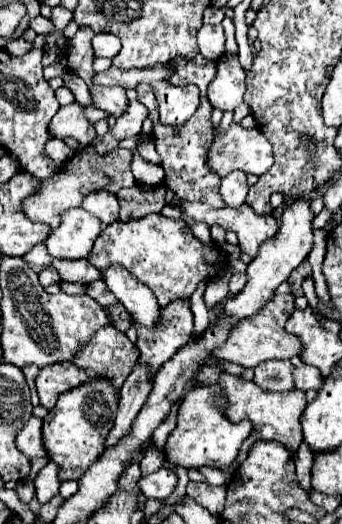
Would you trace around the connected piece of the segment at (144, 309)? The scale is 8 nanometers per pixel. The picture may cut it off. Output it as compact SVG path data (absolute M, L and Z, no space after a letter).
M111 264L107 270L101 272L101 280L115 294L115 298L125 306L125 310L133 316L133 320L143 322L145 326L155 326L159 322L159 304L155 296L143 282L133 278L127 268L121 264Z

